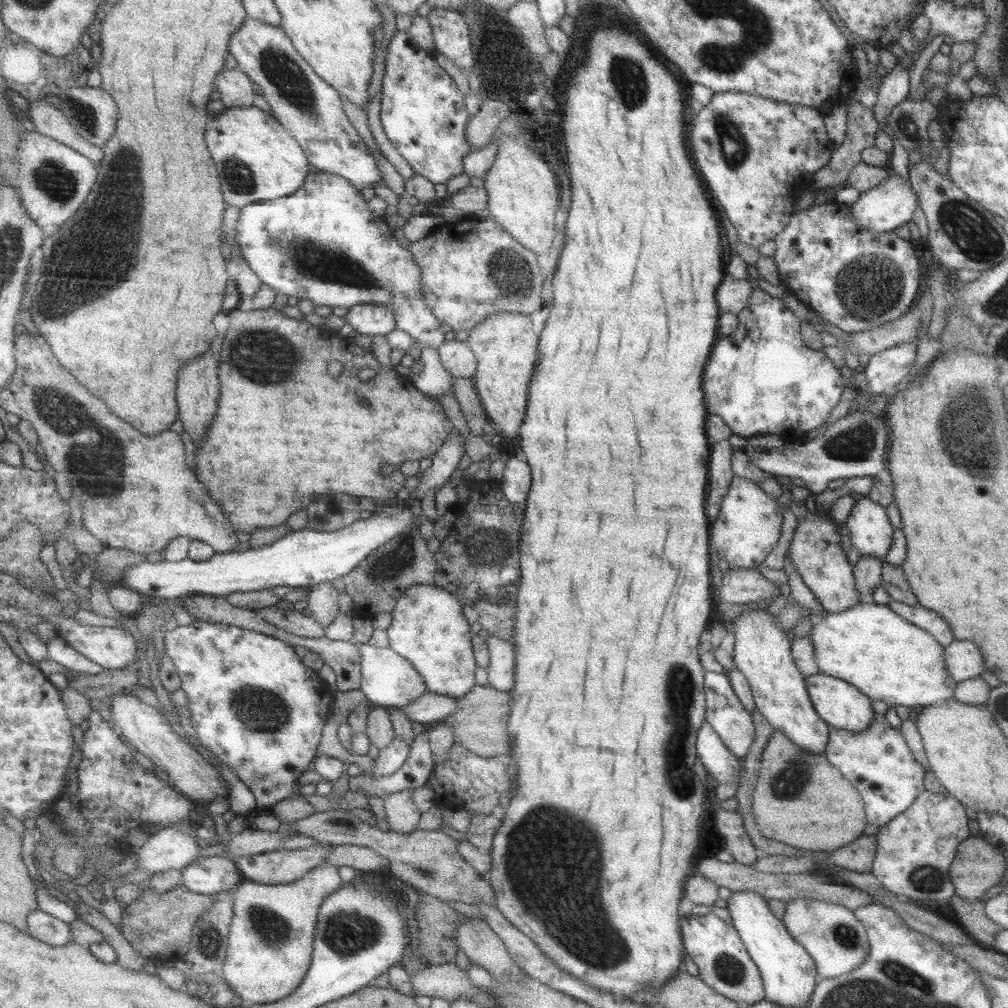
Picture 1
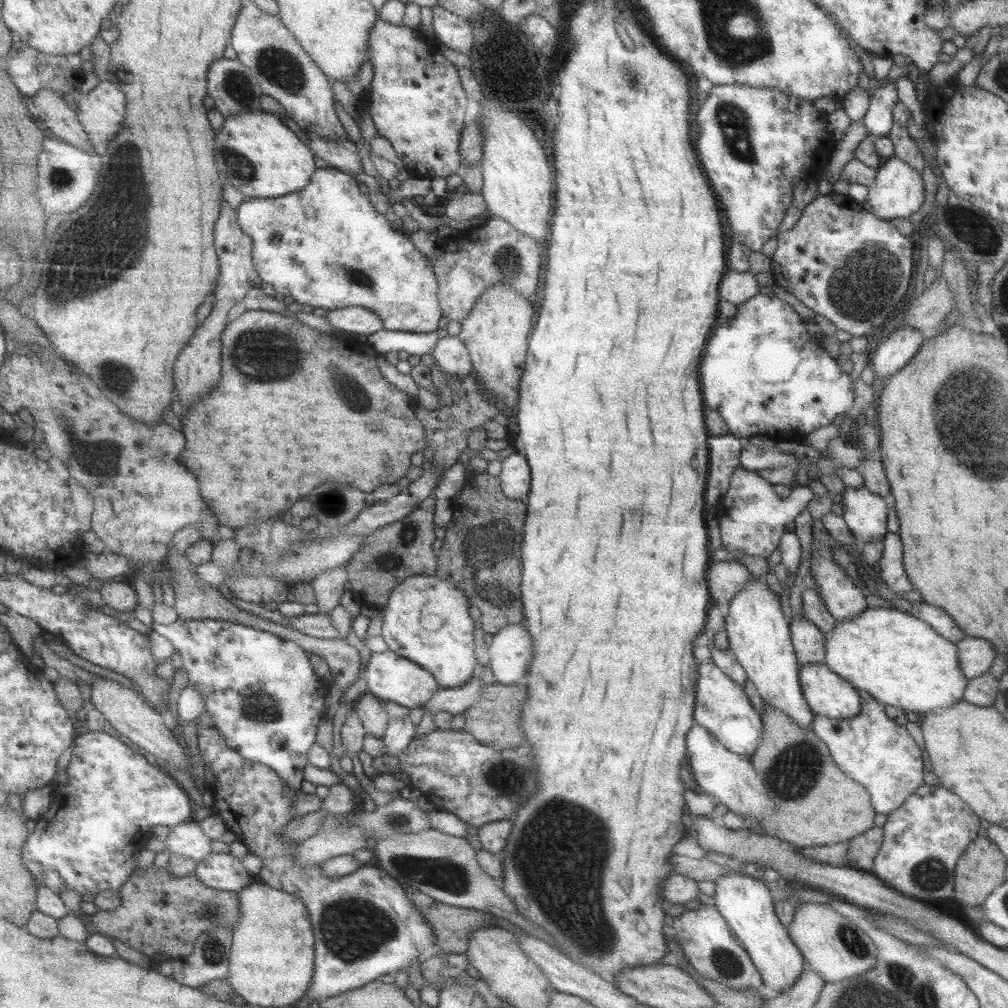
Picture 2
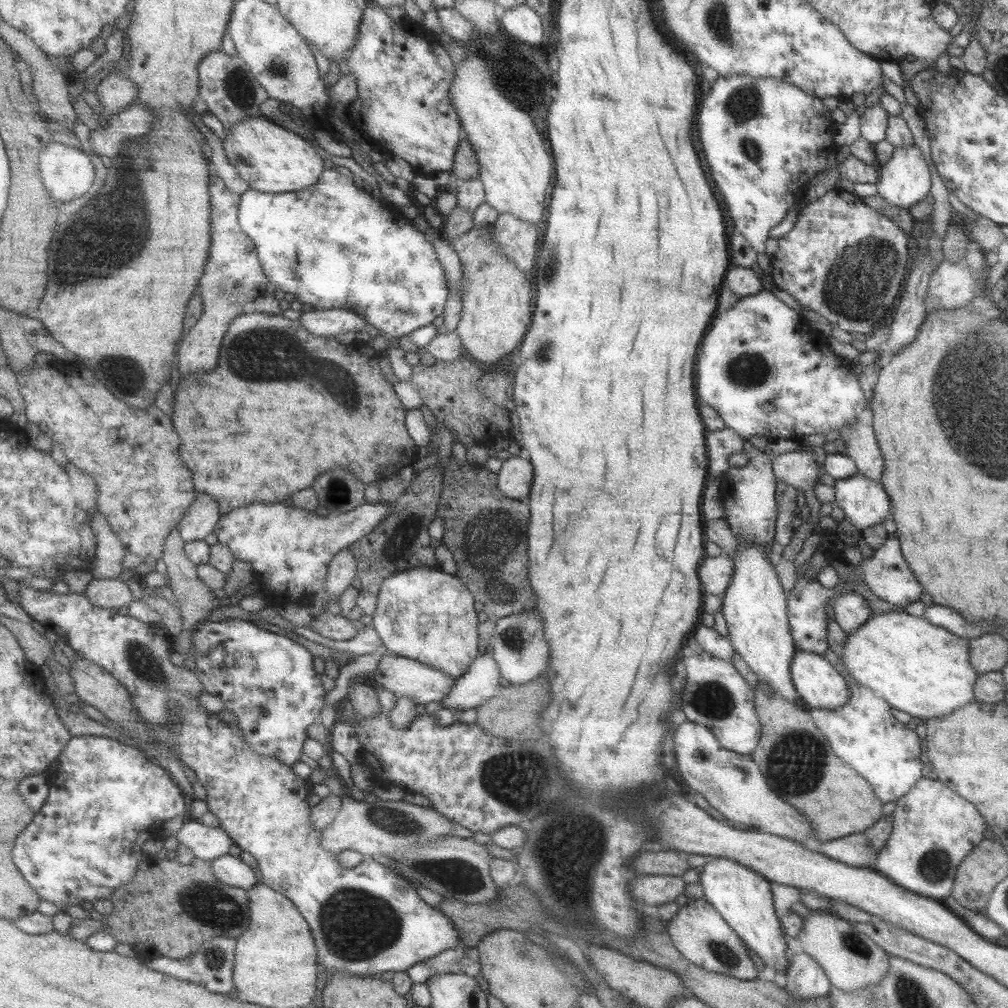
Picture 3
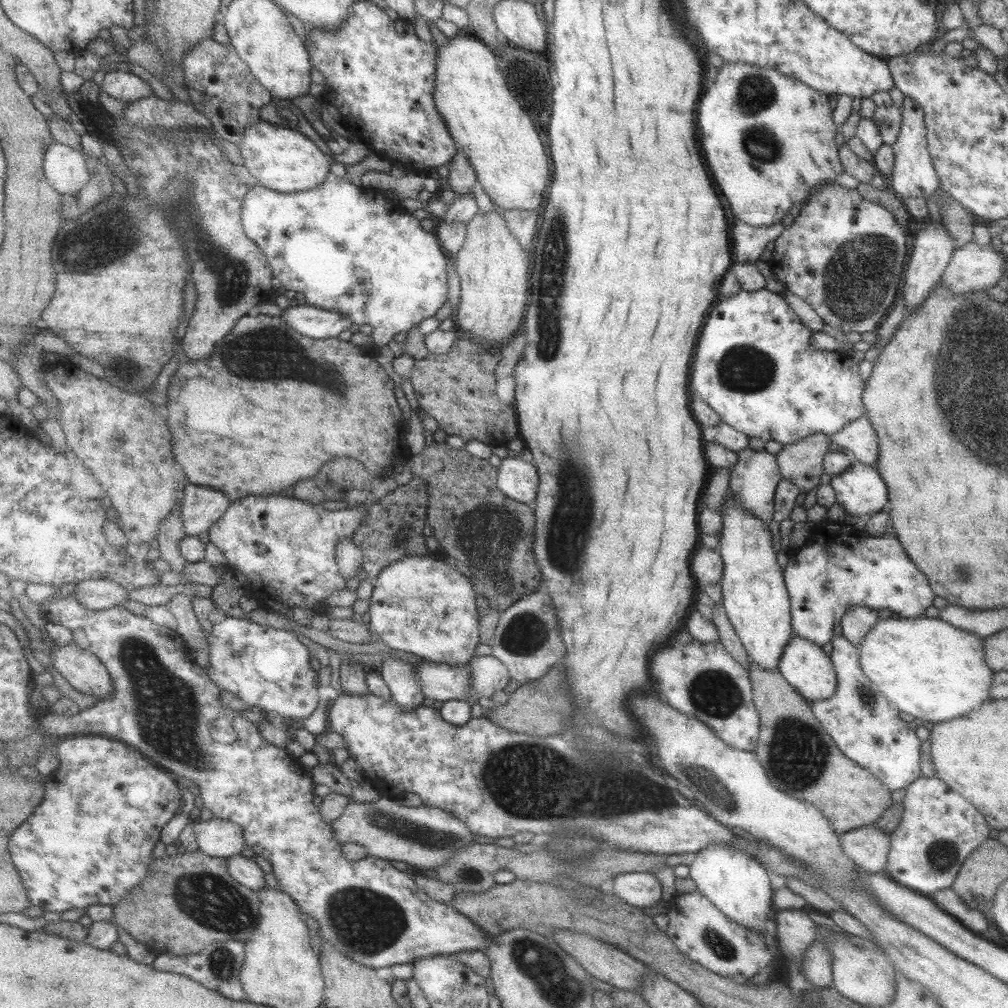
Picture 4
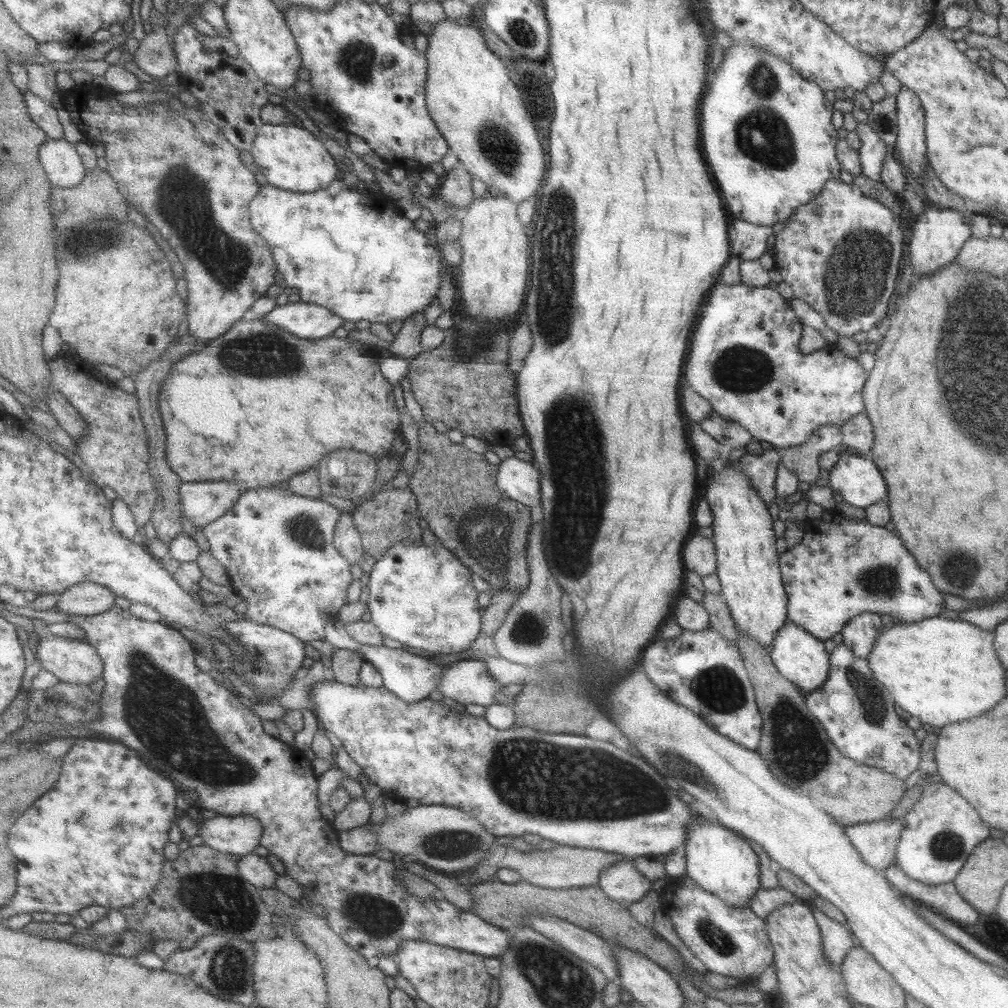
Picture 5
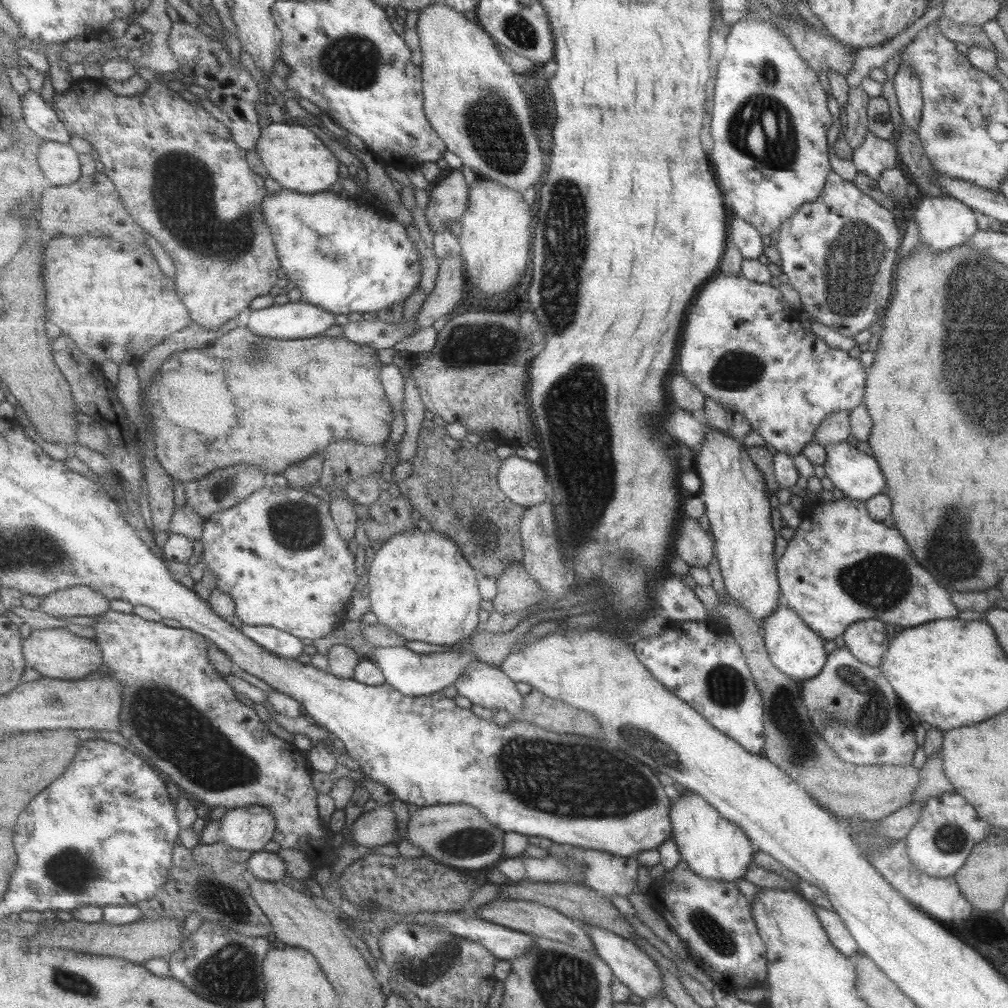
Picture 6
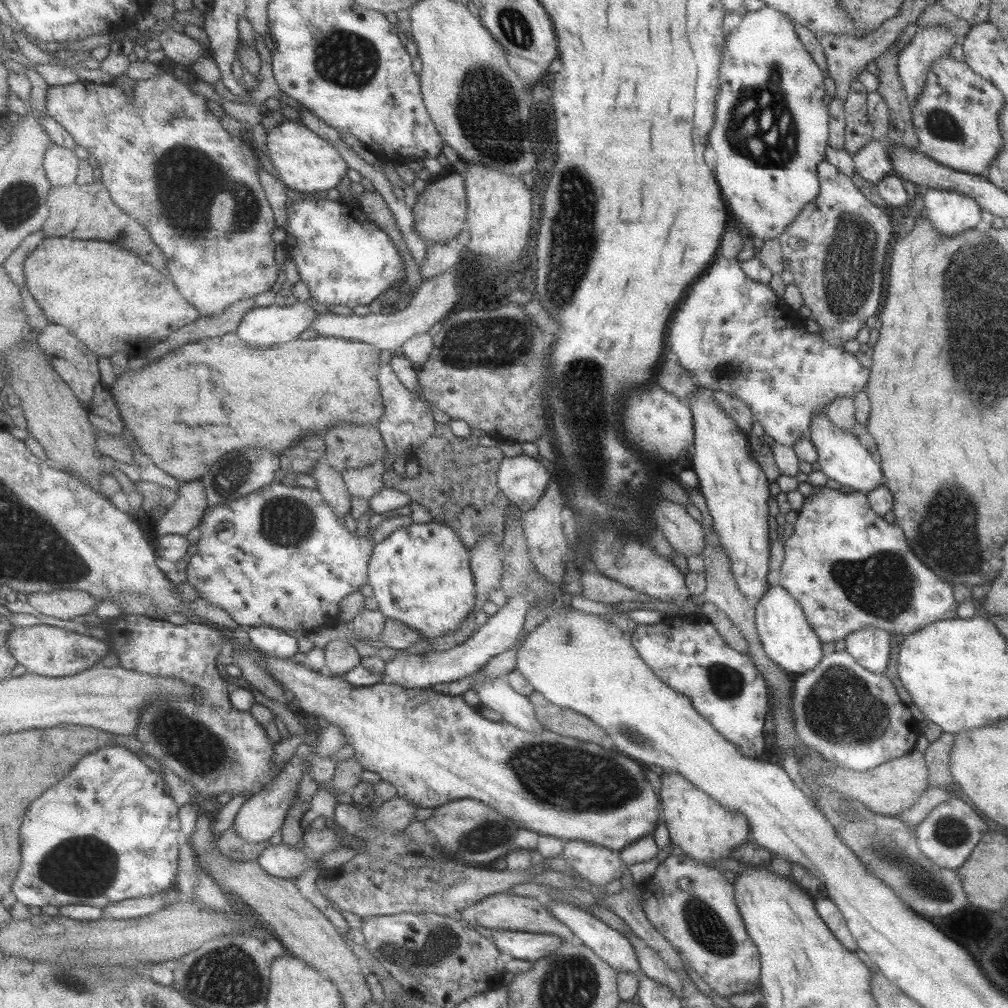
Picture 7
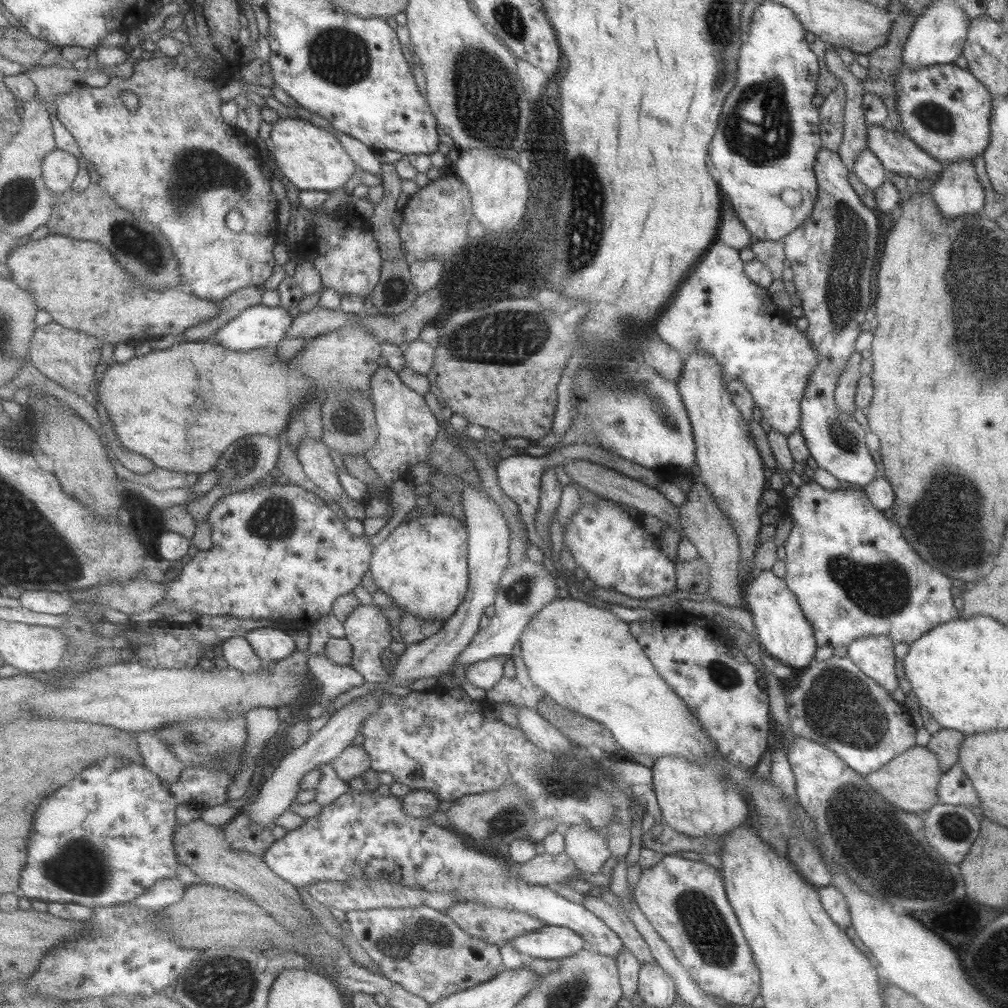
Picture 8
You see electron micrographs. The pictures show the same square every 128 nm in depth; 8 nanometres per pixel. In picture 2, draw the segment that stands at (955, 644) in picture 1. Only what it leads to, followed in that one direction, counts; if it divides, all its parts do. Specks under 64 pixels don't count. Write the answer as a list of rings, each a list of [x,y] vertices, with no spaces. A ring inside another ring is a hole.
[[[966,636],[958,640],[956,645],[958,665],[968,679],[987,673],[996,654],[991,642],[984,638]]]

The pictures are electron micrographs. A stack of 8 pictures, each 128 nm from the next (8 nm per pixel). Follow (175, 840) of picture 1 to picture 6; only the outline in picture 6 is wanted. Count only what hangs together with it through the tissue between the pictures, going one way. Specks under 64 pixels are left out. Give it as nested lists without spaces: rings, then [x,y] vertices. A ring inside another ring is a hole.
[[[249,805],[227,811],[219,824],[219,836],[233,848],[258,853],[274,840],[277,820],[263,805]]]

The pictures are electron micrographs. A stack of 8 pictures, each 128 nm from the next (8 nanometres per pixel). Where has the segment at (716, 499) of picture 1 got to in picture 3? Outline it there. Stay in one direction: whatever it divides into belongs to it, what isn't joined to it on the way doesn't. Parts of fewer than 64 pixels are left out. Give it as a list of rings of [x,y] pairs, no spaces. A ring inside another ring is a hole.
[[[723,427],[719,430],[706,431],[705,446],[708,458],[709,479],[721,478],[729,468],[727,457],[742,452],[745,439],[734,430]]]

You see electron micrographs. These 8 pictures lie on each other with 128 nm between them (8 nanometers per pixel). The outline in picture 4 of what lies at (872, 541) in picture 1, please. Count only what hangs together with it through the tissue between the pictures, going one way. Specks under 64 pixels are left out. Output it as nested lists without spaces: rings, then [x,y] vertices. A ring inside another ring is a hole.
[[[850,458],[850,465],[843,472],[831,477],[829,485],[834,490],[836,502],[849,514],[855,516],[867,514],[869,516],[887,508],[888,490],[883,479],[874,467],[860,463],[855,458]]]

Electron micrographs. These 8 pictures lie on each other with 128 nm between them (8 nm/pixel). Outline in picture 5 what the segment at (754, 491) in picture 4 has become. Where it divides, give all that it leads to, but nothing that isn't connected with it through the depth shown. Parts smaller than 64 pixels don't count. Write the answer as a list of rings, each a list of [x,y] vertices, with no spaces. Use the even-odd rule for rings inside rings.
[[[773,448],[765,449],[761,454],[746,452],[735,463],[736,467],[749,477],[753,488],[767,506],[773,502],[776,495],[774,480],[779,462],[780,452]]]

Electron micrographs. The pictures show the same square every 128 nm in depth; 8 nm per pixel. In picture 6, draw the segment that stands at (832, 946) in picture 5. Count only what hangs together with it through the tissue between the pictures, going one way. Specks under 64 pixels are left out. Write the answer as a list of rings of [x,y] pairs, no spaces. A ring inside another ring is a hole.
[[[814,905],[814,911],[830,943],[843,954],[844,957],[853,958],[859,950],[853,937],[845,928],[841,917],[835,911],[827,910],[822,906]]]

